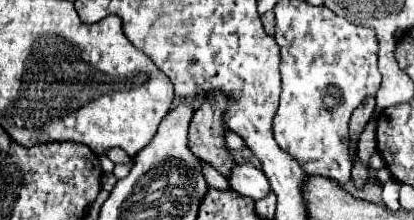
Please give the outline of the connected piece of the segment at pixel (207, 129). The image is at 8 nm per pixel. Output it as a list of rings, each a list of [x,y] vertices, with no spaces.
[[[206,96],[188,128],[188,146],[192,148],[192,154],[214,166],[222,176],[228,176],[234,166],[230,150],[224,144],[226,126],[222,116],[226,106],[228,100],[224,96]]]

